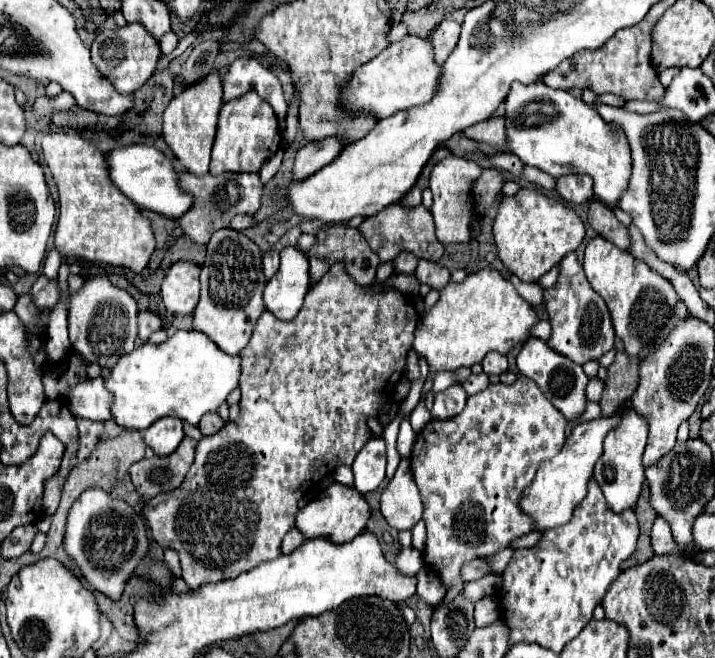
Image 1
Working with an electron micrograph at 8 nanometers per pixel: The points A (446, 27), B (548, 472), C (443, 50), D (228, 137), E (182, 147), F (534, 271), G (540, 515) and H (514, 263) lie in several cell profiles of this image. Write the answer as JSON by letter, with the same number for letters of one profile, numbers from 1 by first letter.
{"A":1,"B":2,"C":1,"D":3,"E":4,"F":5,"G":2,"H":5}

